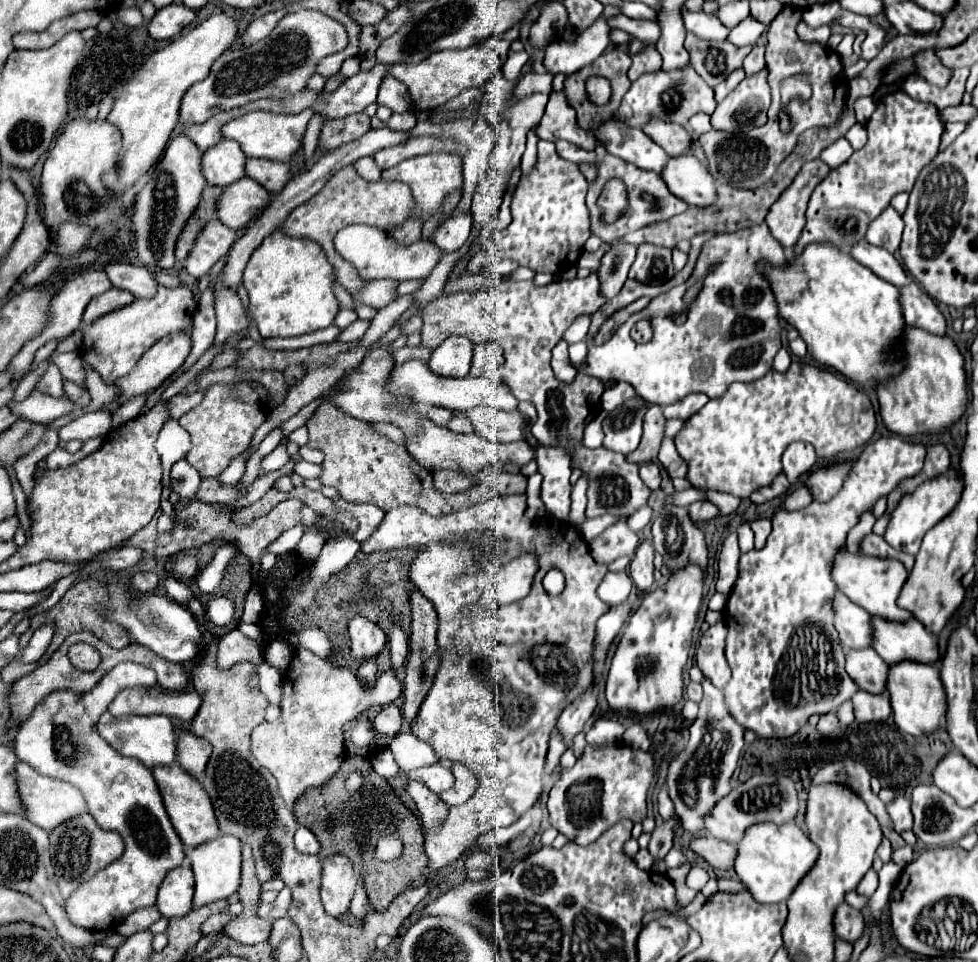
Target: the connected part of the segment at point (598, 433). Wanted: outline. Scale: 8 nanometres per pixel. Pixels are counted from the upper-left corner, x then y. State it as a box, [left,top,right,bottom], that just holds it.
[582,411,606,449]

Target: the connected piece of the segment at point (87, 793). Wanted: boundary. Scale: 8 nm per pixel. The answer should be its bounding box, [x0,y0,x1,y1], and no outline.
[14,663,184,931]

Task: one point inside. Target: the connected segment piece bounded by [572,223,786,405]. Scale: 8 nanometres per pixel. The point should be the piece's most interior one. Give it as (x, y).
(673, 363)

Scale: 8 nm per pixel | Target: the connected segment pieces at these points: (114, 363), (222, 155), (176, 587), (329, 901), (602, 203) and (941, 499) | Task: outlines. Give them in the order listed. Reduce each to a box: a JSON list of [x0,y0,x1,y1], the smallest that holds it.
[[80,285,196,383],[202,139,246,187],[164,577,192,605],[320,855,356,917],[598,179,628,225],[884,467,962,555]]

